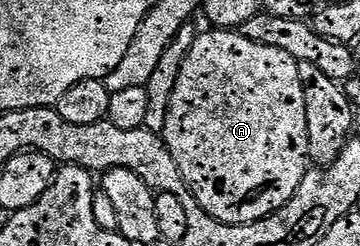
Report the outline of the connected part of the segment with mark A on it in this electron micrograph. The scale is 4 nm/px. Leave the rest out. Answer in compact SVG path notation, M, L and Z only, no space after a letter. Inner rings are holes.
M237 30L202 31L195 38L194 45L186 54L178 81L175 82L171 94L170 106L167 110L166 126L163 133L165 145L171 150L171 158L175 158L175 166L179 166L179 174L185 179L193 197L209 216L215 217L224 224L250 224L256 220L267 218L278 212L299 190L299 182L303 182L310 167L309 147L307 146L307 102L303 98L303 82L299 78L299 62L287 50L275 50L275 46L263 46L259 42L251 42L251 38L242 36Z

